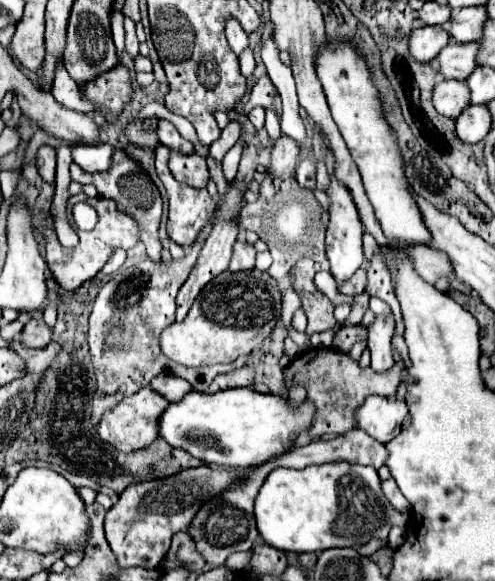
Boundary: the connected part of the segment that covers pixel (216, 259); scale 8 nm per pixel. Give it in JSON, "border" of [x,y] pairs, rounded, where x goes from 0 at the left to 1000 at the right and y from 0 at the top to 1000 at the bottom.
{"border":[[[469,324],[469,327],[457,334],[457,348],[448,351],[448,358],[444,358],[444,365],[440,365],[440,379],[432,382],[428,396],[424,396],[420,406],[416,406],[412,427],[408,427],[408,434],[404,434],[404,441],[400,441],[400,451],[396,451],[392,465],[384,468],[380,482],[368,489],[368,496],[364,496],[364,503],[360,503],[360,513],[356,513],[356,527],[360,527],[360,530],[356,530],[356,554],[364,554],[364,551],[376,547],[376,540],[380,540],[380,534],[384,534],[392,513],[404,506],[404,499],[408,499],[428,478],[436,478],[440,472],[448,472],[448,468],[461,461],[461,451],[465,451],[465,441],[469,441],[469,423],[473,423],[477,403],[481,403],[481,392],[477,392],[473,375],[477,375],[485,355],[489,355],[489,334],[485,334],[477,324]]]}

